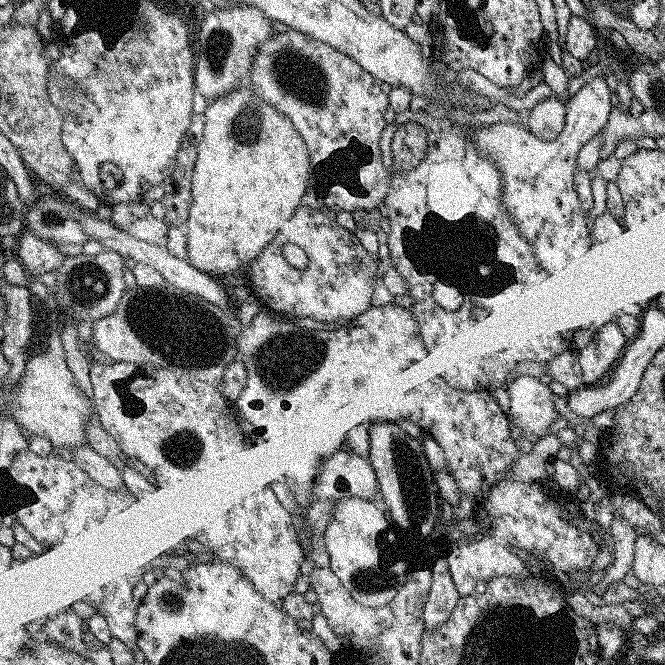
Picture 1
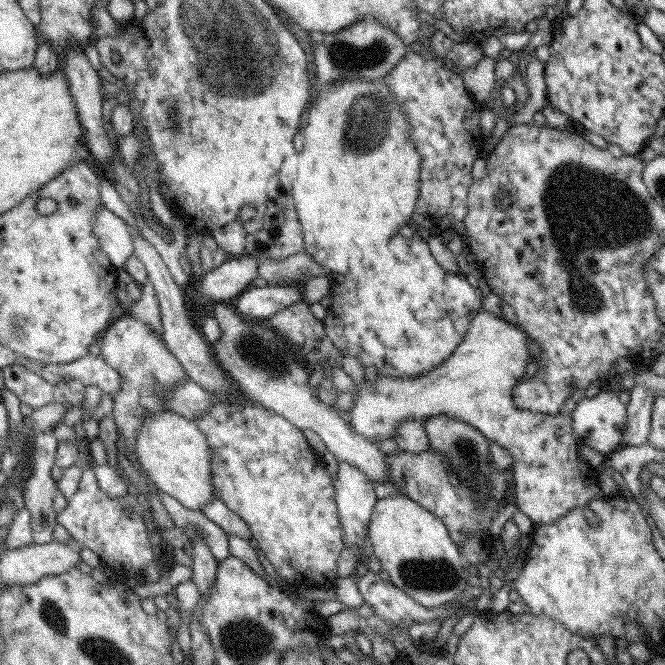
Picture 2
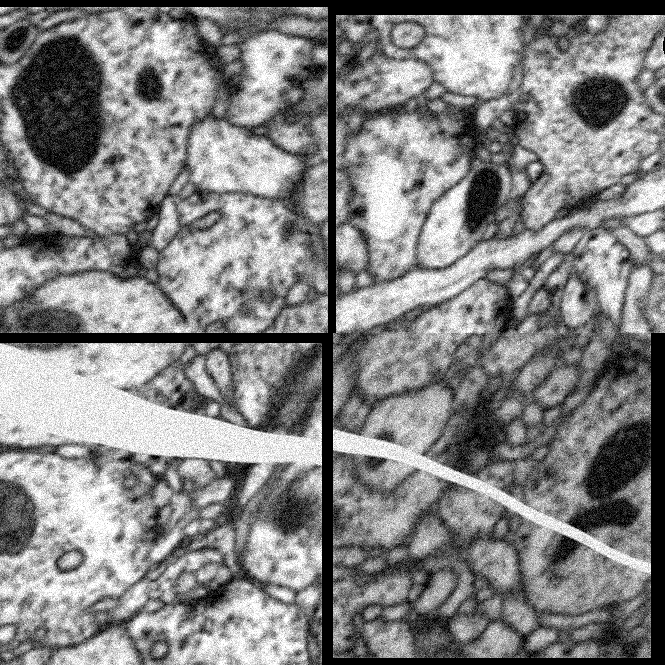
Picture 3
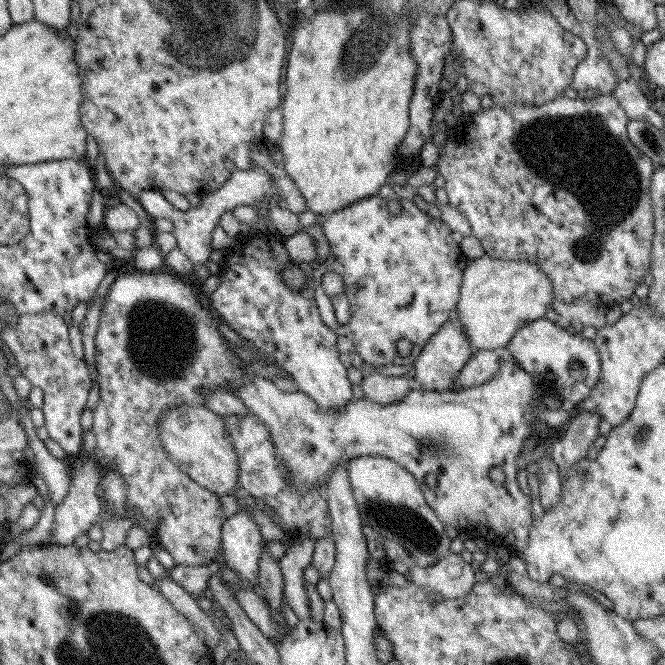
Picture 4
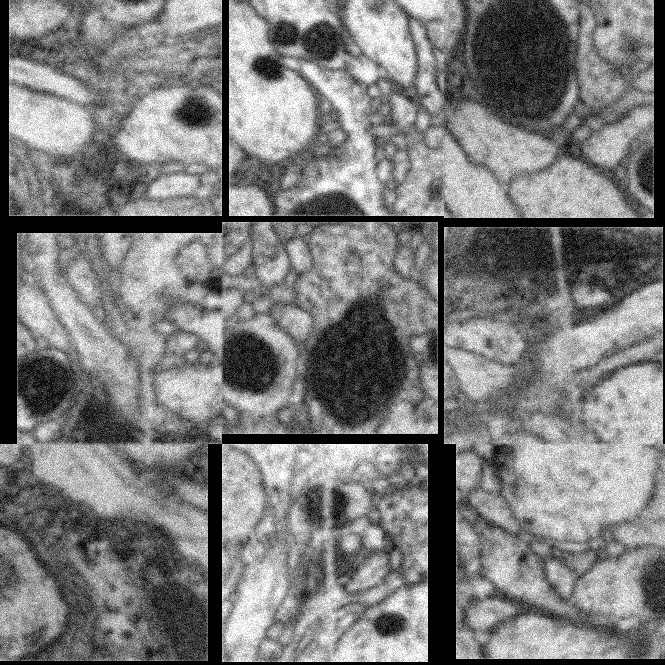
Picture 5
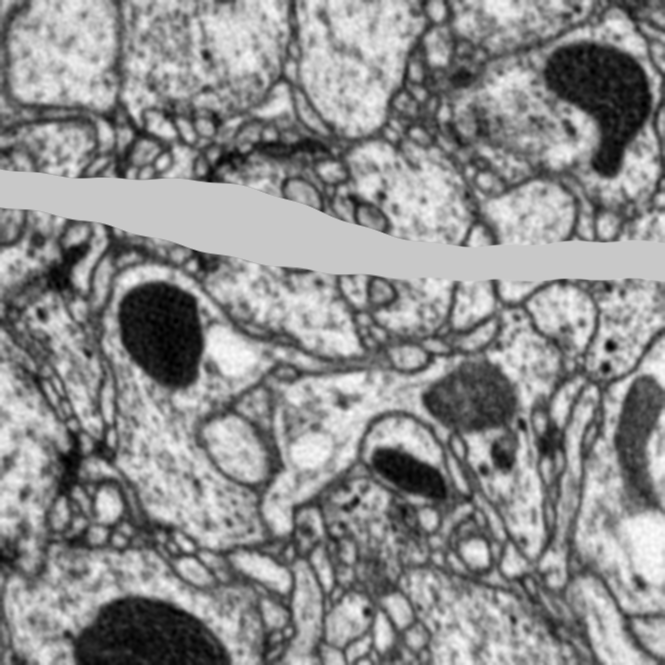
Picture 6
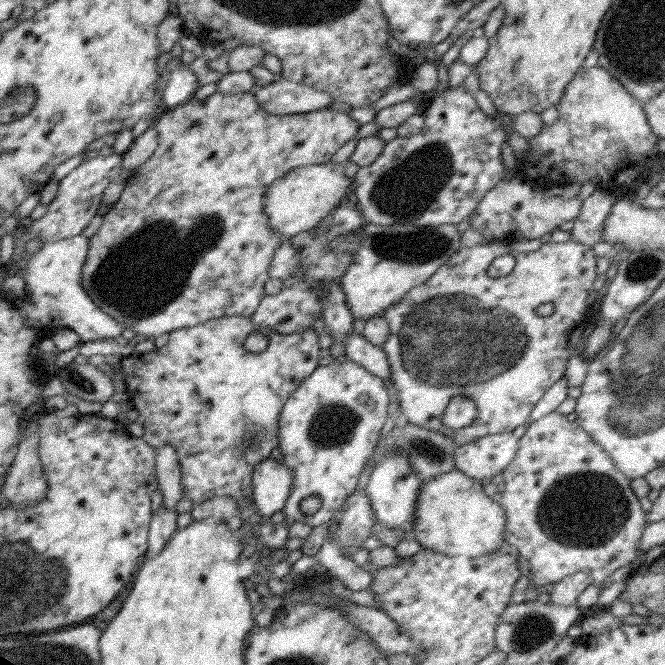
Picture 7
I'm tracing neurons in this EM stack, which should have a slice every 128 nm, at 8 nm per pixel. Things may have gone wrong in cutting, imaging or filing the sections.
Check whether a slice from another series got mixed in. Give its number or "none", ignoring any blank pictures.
5

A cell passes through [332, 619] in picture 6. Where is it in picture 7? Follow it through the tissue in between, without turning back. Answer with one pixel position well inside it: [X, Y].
[436, 177]

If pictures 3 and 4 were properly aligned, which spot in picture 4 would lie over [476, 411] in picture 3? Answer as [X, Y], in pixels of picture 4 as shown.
[186, 507]

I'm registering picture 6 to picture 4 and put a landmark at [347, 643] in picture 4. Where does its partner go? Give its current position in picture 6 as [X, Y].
[372, 609]

